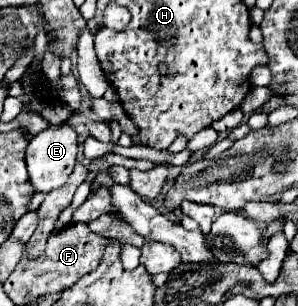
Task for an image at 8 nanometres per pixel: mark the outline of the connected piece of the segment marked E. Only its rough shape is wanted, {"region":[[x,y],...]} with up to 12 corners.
{"region":[[51,125],[31,137],[27,171],[37,193],[67,181],[77,133]]}

